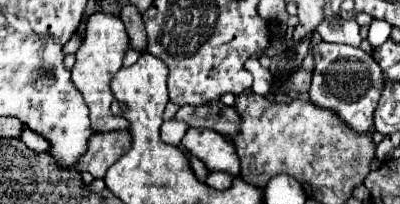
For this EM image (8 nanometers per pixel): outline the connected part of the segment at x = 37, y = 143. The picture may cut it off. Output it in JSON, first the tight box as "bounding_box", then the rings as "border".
{"bounding_box":[21,130,49,152],"border":[[[23,130],[21,140],[35,152],[47,152],[49,150],[49,142],[45,142],[45,138],[41,138],[39,134],[33,134],[33,130]]]}

